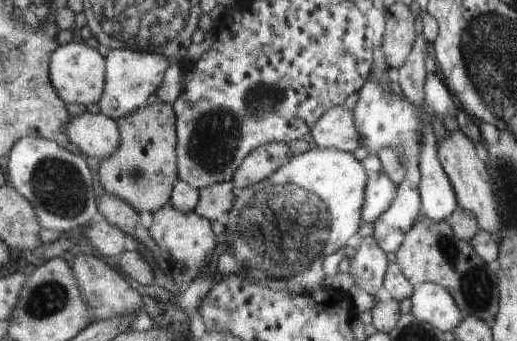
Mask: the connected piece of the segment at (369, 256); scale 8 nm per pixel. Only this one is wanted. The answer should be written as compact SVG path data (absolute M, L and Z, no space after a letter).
M372 236L359 239L359 244L355 247L356 254L350 259L350 273L354 276L354 284L362 290L370 292L372 296L379 297L384 292L386 276L386 256L380 244Z

